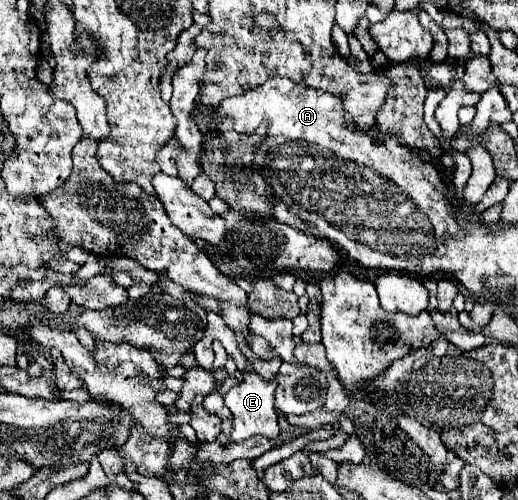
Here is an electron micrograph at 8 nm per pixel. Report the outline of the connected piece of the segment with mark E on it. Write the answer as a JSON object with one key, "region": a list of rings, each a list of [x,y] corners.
{"region":[[[248,361],[250,371],[242,377],[242,381],[230,389],[224,397],[226,407],[232,411],[234,415],[234,429],[232,429],[232,437],[234,441],[244,441],[248,435],[268,435],[268,437],[276,437],[280,435],[280,427],[278,427],[278,413],[274,407],[274,379],[266,381],[262,379],[256,369],[254,363]]]}

